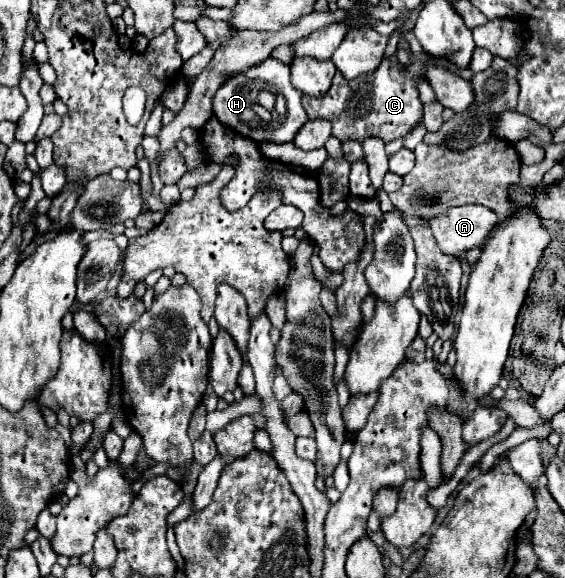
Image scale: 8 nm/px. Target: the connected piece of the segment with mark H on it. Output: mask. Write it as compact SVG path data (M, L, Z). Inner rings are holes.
M268 58L262 64L250 68L246 74L238 74L238 76L226 80L218 88L218 92L214 96L214 116L222 124L234 128L242 136L248 136L256 142L284 144L284 142L292 142L296 132L308 120L308 116L300 104L300 98L302 98L302 94L296 88L292 88L292 84L290 84L290 68L286 64L280 64L274 58ZM260 92L272 92L274 96L282 96L286 110L276 112L276 110L262 108L258 102Z

